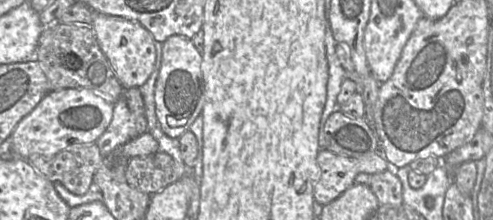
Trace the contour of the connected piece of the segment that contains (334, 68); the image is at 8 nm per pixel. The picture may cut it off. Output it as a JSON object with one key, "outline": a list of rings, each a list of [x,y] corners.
{"outline":[[[328,25],[325,36],[325,46],[329,77],[327,81],[326,103],[320,122],[321,126],[324,125],[332,112],[340,109],[336,99],[341,90],[343,81],[347,78],[347,73],[343,66],[340,64],[340,61],[336,55],[335,50],[337,44],[338,43],[333,37],[330,26]]]}

